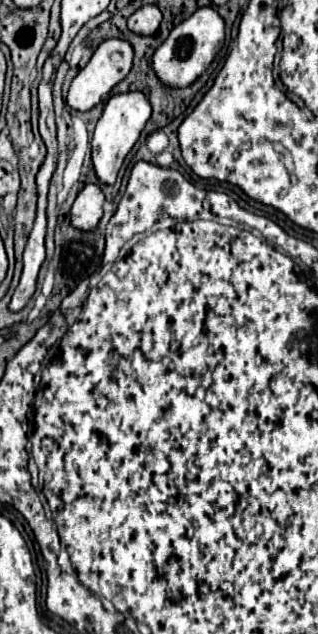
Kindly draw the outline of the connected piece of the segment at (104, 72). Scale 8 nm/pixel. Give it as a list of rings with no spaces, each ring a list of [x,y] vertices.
[[[105,39],[89,59],[89,63],[77,73],[77,77],[71,81],[69,93],[67,93],[67,105],[77,111],[89,111],[95,107],[121,79],[127,77],[133,65],[133,47],[125,39]]]

